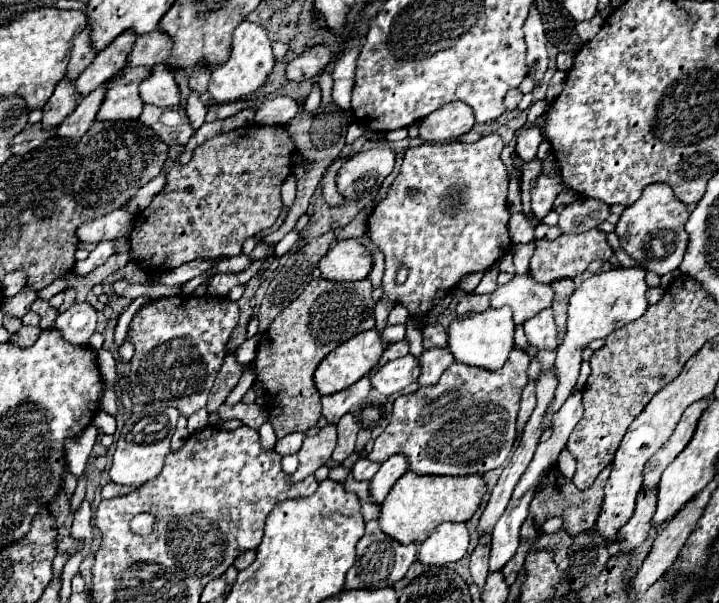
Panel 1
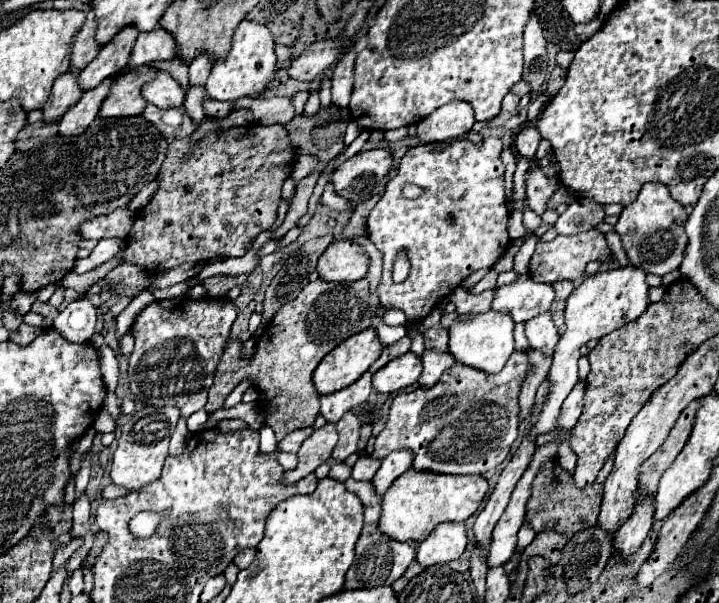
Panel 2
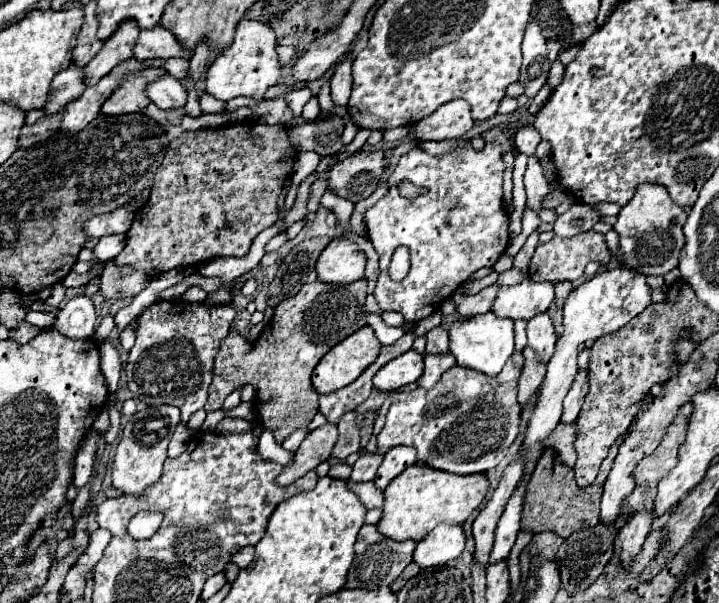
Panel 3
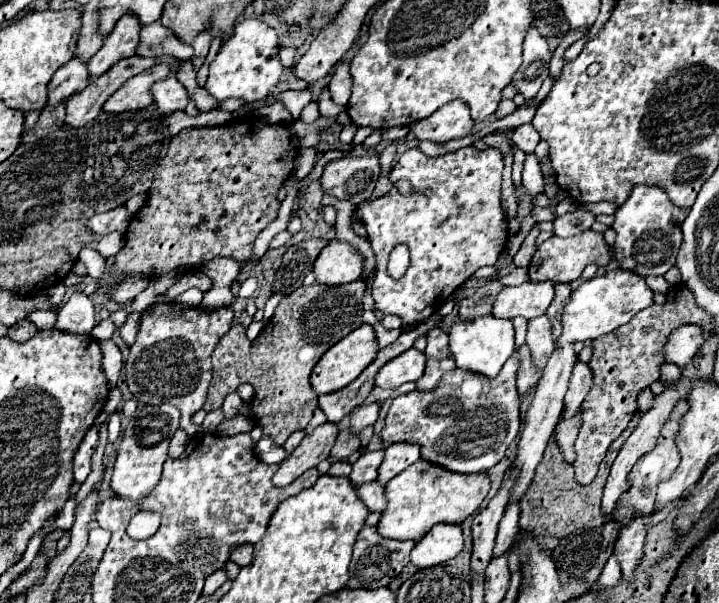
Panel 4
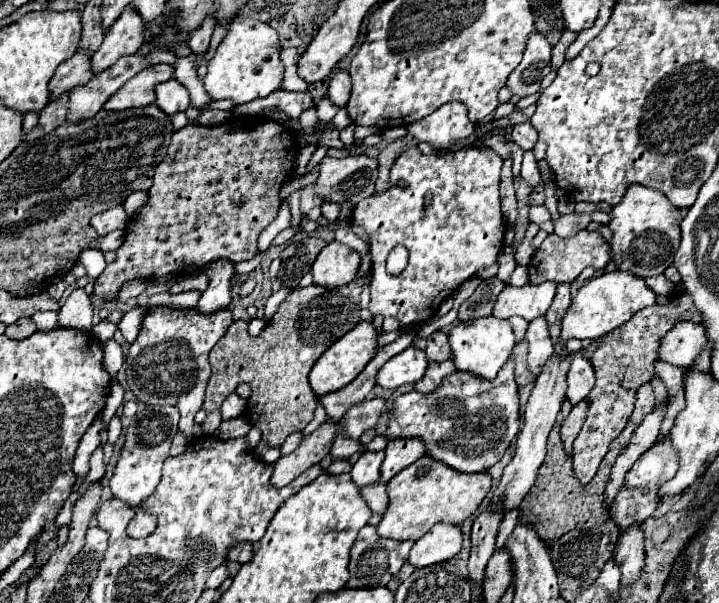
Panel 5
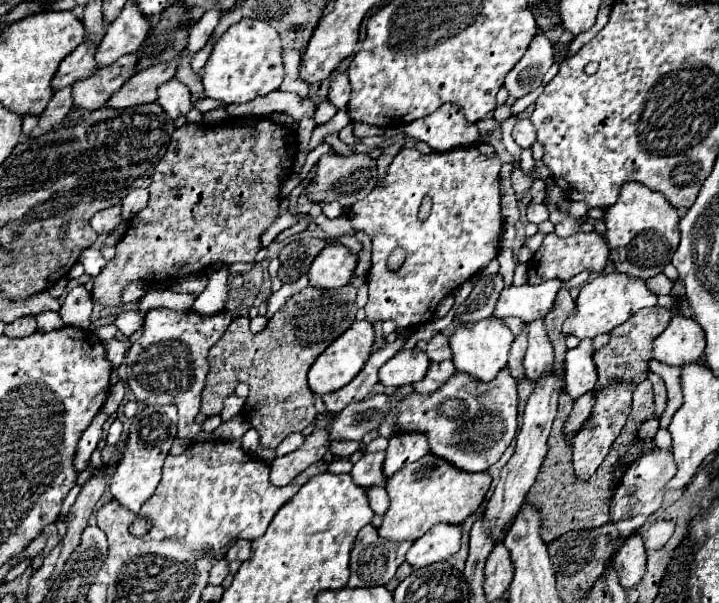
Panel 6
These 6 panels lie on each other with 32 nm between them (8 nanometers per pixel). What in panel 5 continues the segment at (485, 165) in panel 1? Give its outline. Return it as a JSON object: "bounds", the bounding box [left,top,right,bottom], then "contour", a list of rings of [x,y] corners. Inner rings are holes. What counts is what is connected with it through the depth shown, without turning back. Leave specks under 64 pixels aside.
{"bounds":[352,146,508,328],"contour":[[[416,146],[408,148],[392,166],[390,182],[392,188],[366,198],[354,206],[352,224],[362,226],[370,238],[372,252],[372,278],[370,278],[370,296],[372,302],[368,310],[374,316],[392,316],[400,320],[400,328],[418,326],[432,318],[438,306],[452,296],[452,292],[472,278],[478,268],[492,266],[498,258],[498,252],[504,246],[504,232],[508,228],[502,210],[500,210],[500,170],[502,158],[492,150],[480,150],[476,146],[466,146],[456,152],[442,152],[436,156],[424,156]],[[394,180],[404,180],[408,186],[400,188]],[[398,244],[404,244],[410,252],[406,270],[400,276],[390,276],[386,272],[386,258],[390,250]]]}

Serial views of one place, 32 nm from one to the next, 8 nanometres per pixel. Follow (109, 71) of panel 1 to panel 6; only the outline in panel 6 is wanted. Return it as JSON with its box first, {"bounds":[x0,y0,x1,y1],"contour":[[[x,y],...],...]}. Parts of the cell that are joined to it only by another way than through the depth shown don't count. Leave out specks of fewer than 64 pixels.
{"bounds":[96,4,150,68],"contour":[[[126,4],[124,12],[106,28],[106,36],[96,52],[96,68],[106,68],[124,54],[134,54],[148,34],[150,22],[140,16],[136,4]]]}

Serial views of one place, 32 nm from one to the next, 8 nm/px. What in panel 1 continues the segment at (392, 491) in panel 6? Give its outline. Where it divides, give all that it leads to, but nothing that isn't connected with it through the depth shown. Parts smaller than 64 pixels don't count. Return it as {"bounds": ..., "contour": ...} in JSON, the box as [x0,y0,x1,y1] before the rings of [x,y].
{"bounds":[380,472,486,544],"contour":[[[406,472],[392,492],[386,496],[380,510],[380,528],[394,540],[404,544],[422,542],[442,522],[466,522],[478,510],[482,496],[486,494],[486,482],[482,476],[416,476]]]}

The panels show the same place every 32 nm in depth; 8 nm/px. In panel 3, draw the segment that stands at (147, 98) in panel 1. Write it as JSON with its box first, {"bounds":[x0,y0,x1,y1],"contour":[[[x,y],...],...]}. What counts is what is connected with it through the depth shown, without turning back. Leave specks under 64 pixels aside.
{"bounds":[146,74,186,110],"contour":[[[170,74],[160,76],[146,86],[146,96],[162,110],[182,108],[186,104],[186,88]]]}

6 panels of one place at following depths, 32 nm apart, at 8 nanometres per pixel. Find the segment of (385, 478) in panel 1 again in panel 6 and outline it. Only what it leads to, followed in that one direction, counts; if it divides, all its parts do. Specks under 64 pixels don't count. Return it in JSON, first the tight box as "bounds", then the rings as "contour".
{"bounds":[384,436,428,478],"contour":[[[394,436],[390,438],[390,444],[386,448],[386,460],[384,460],[384,476],[390,478],[400,468],[404,468],[410,462],[416,462],[420,456],[428,454],[428,440],[424,436]]]}

